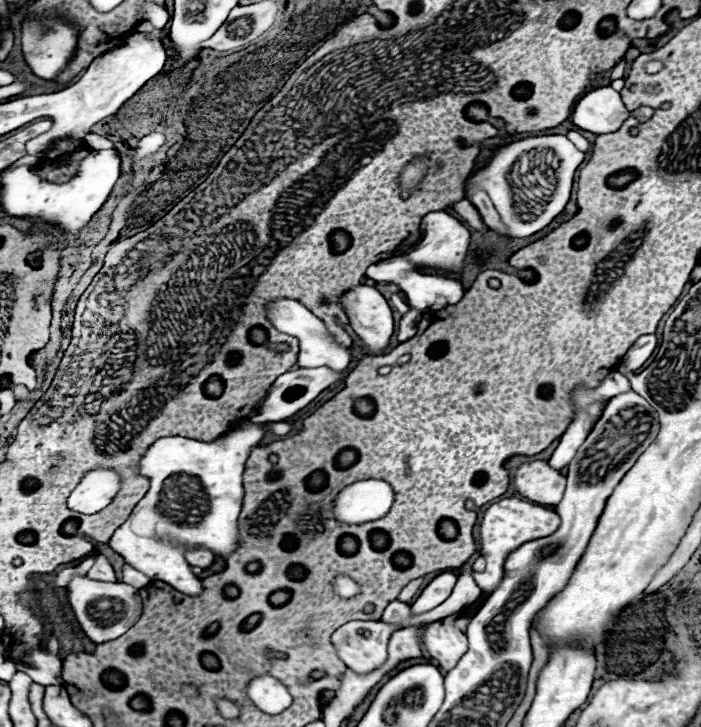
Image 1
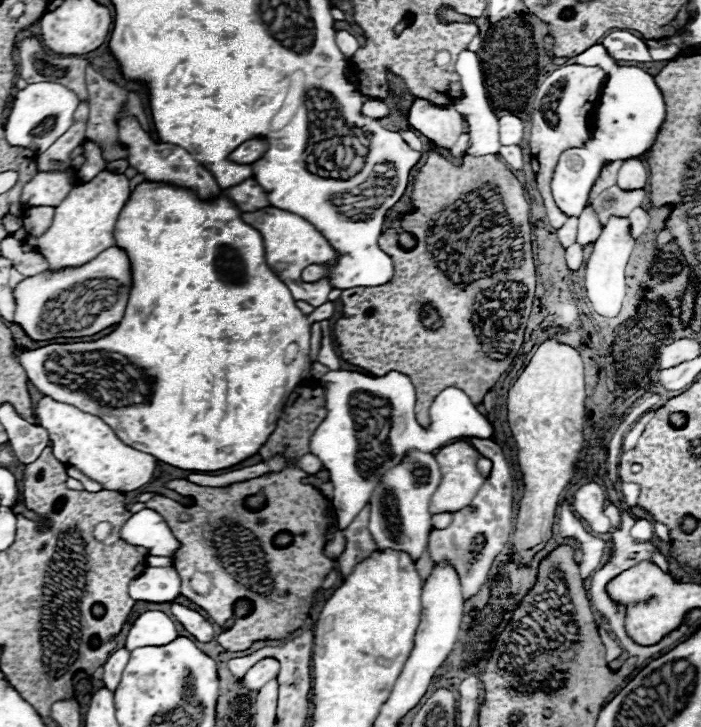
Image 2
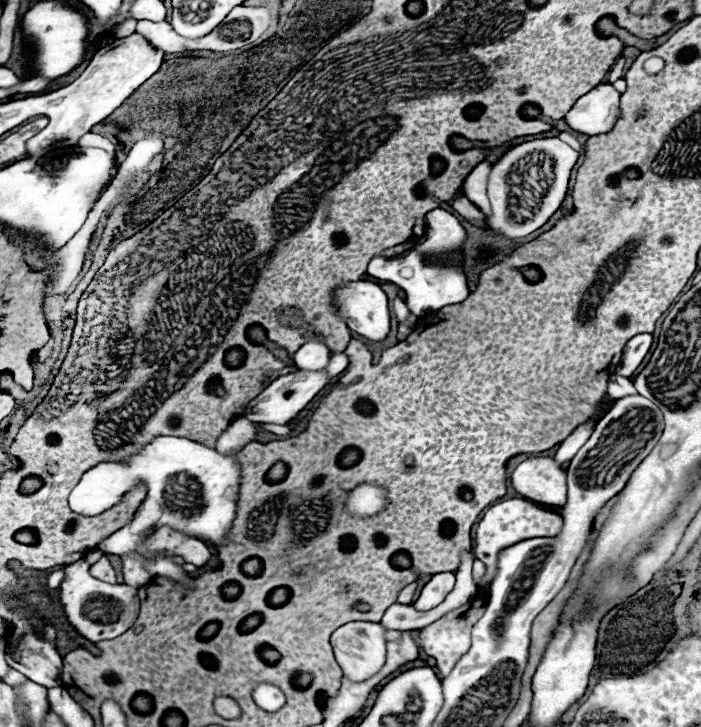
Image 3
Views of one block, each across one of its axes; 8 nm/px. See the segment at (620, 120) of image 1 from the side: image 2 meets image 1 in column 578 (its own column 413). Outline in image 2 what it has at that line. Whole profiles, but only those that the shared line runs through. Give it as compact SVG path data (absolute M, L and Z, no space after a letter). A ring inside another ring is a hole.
M422 98L412 102L408 124L442 148L452 148L464 132L464 120L452 106L436 106Z

